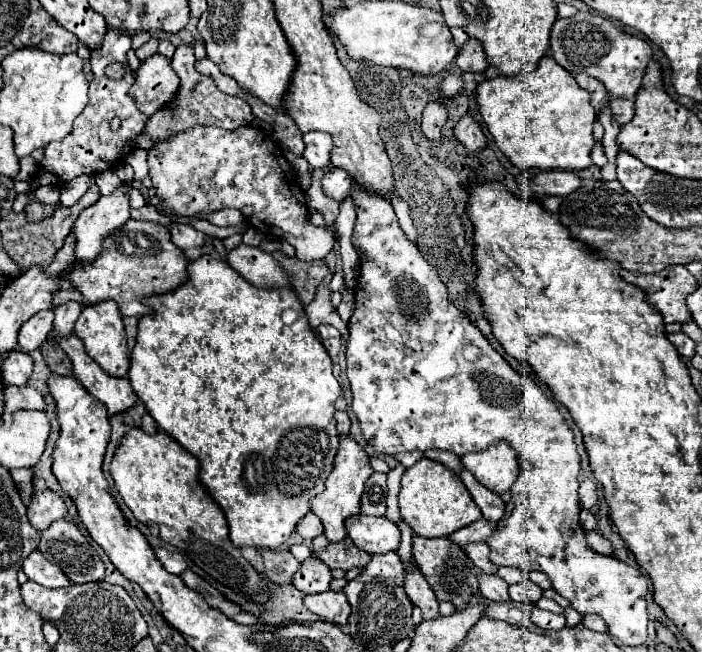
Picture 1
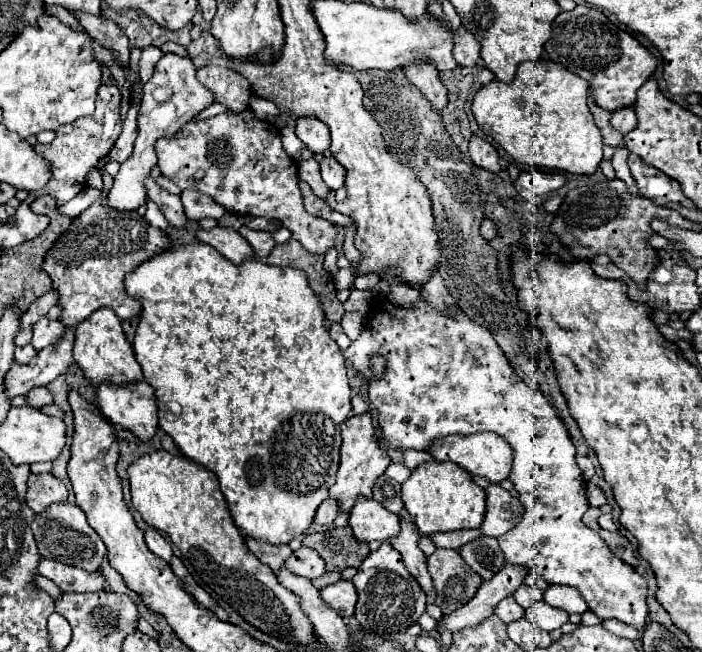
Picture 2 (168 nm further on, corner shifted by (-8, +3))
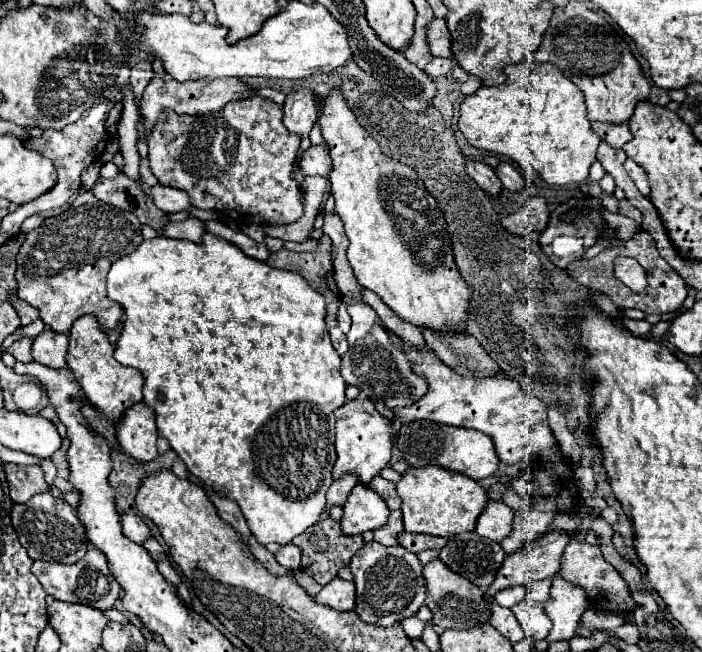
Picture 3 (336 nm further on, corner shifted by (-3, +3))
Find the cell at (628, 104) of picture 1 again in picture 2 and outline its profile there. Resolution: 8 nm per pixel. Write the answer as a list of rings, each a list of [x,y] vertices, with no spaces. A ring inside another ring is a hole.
[[[626,106],[626,108],[620,108],[612,114],[612,120],[610,124],[620,132],[620,134],[628,134],[634,126],[636,126],[636,112],[632,106]]]

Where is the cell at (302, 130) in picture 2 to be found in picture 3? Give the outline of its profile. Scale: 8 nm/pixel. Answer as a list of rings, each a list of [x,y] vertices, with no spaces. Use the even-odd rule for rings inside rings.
[[[295,86],[287,94],[283,110],[285,110],[283,124],[287,126],[287,130],[299,136],[309,136],[309,130],[313,128],[313,122],[317,118],[315,94],[309,88]]]

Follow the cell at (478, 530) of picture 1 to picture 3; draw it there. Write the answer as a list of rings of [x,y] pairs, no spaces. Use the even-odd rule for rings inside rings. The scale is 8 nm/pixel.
[[[403,532],[401,538],[399,538],[399,544],[407,550],[411,550],[413,554],[421,552],[421,550],[441,550],[441,546],[445,546],[445,538],[433,538],[433,536],[427,536],[427,534],[409,534],[409,532]]]

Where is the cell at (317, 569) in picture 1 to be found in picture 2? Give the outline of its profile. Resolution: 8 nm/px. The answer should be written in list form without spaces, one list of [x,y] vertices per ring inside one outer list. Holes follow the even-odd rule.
[[[306,546],[296,550],[286,560],[286,568],[292,570],[296,576],[304,576],[304,578],[310,578],[310,580],[316,580],[316,578],[326,574],[326,562],[324,562],[324,558],[316,550],[306,548]]]

